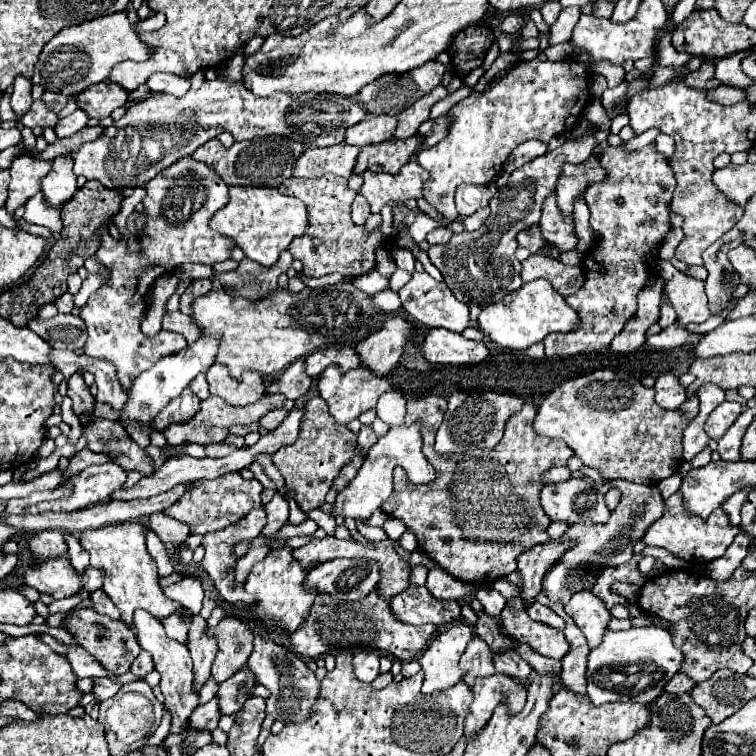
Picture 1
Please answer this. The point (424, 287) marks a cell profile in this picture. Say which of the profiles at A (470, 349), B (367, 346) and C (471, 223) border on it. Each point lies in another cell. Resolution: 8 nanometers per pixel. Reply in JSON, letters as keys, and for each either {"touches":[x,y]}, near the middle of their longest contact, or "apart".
{"A":{"touches":[445,329]},"B":{"touches":[408,317]},"C":"apart"}

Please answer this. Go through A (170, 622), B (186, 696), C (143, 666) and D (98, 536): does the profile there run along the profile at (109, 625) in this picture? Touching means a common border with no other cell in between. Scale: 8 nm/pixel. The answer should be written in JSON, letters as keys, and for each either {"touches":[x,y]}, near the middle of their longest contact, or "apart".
{"A":"apart","B":{"touches":[136,637]},"C":{"touches":[133,660]},"D":{"touches":[124,622]}}

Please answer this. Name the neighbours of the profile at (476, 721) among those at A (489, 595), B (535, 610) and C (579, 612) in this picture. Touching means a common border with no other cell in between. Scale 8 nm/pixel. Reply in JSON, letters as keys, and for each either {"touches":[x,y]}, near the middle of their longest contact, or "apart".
{"A":"apart","B":"apart","C":"apart"}

